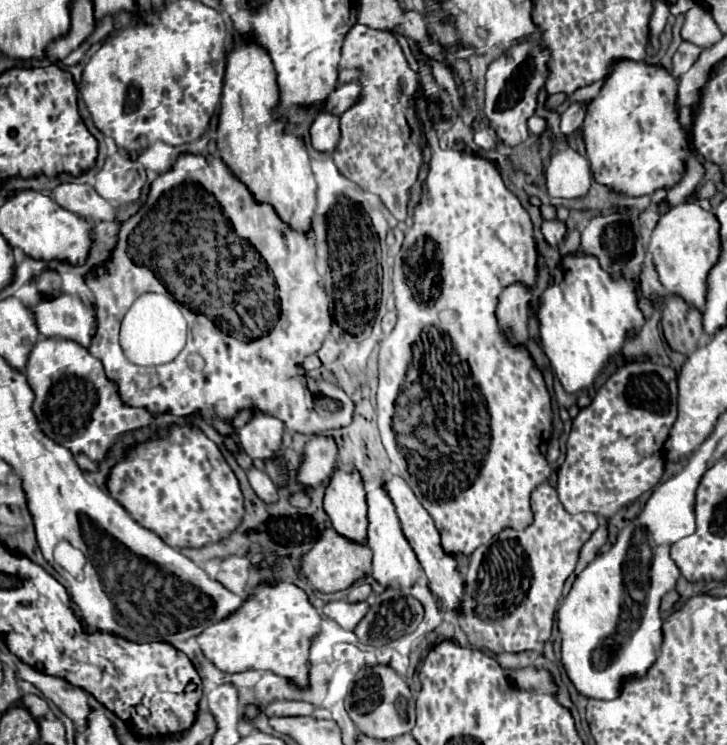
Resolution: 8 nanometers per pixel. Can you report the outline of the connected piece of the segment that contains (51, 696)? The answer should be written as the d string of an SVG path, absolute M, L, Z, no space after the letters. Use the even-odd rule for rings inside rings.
M28 664L18 666L18 678L32 682L48 700L52 700L76 724L76 728L88 726L88 714L92 714L94 702L86 690L80 690L78 686L72 686L62 678L40 674L38 670L32 670Z

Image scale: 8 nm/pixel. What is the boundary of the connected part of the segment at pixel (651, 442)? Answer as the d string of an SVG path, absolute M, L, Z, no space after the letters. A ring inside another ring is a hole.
M628 362L598 390L590 406L572 420L566 460L558 468L558 496L570 514L594 512L610 518L652 490L664 474L662 444L676 420L678 374L656 362Z

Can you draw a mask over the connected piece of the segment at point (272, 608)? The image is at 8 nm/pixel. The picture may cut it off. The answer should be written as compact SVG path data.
M288 582L260 584L252 596L226 620L208 626L198 644L204 656L222 672L272 670L278 676L290 678L298 686L308 684L308 650L320 630L320 614L308 602L304 590Z

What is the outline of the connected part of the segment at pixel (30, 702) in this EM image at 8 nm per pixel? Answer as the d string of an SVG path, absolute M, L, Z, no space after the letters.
M24 694L22 700L24 700L24 706L30 710L30 714L32 714L36 720L48 716L50 706L48 706L48 702L46 702L44 698L40 698L40 696L36 696L36 694Z

